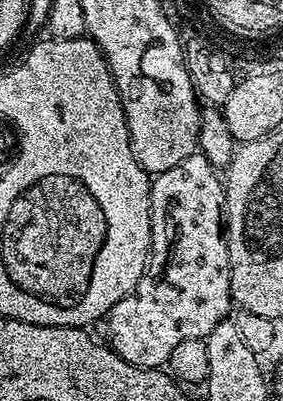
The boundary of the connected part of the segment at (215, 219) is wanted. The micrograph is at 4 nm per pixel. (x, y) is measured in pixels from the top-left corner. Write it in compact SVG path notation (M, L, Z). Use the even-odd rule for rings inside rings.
M201 152L184 156L184 160L180 160L180 164L172 164L172 168L153 175L150 184L150 258L146 261L146 267L140 276L140 280L134 286L134 292L121 298L110 309L108 315L108 323L110 322L110 339L108 339L108 345L120 357L128 360L128 364L143 366L149 370L165 367L168 356L172 356L172 348L176 348L176 344L181 344L183 340L196 340L197 338L205 340L212 332L212 328L216 328L216 324L227 321L231 317L230 253L228 252L228 244L226 243L225 212L226 187L223 179L220 177L219 167L212 165Z

